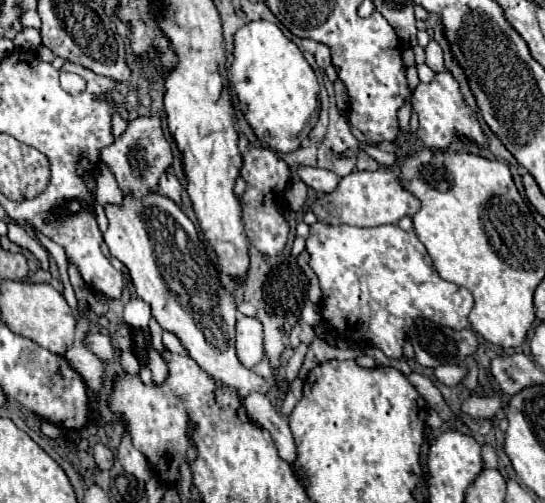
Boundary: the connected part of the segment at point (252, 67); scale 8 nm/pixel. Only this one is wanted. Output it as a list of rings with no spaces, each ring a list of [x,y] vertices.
[[[251,21],[237,31],[229,81],[257,137],[267,137],[273,151],[295,151],[317,123],[321,111],[317,75],[301,49],[271,21]]]

